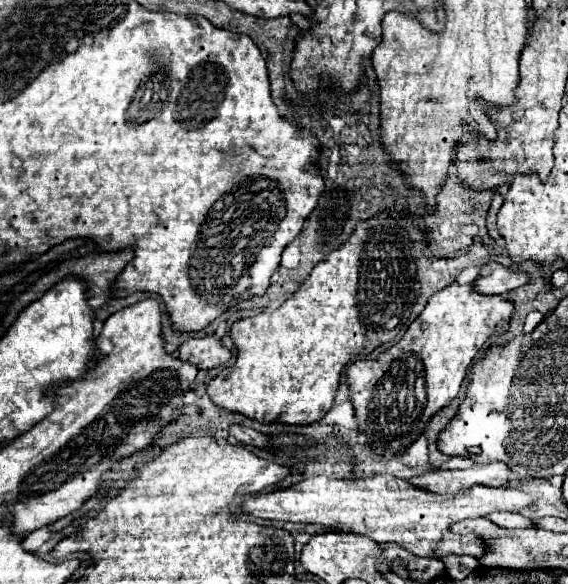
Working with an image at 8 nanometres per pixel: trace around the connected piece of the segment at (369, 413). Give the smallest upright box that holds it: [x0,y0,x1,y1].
[347,282,513,454]

